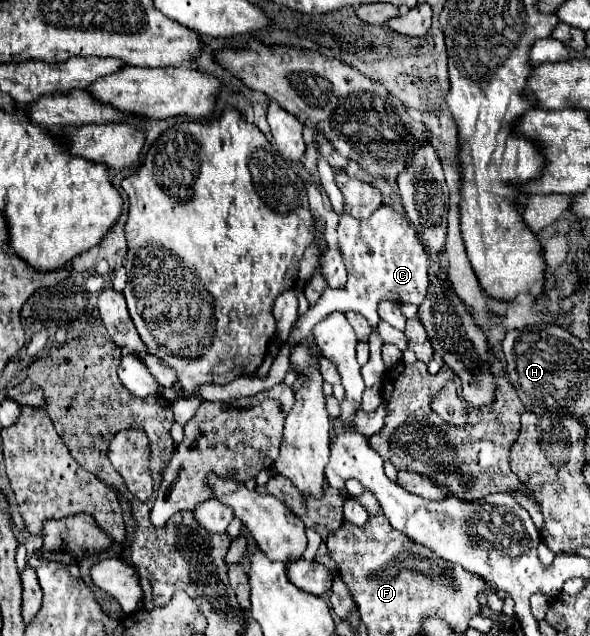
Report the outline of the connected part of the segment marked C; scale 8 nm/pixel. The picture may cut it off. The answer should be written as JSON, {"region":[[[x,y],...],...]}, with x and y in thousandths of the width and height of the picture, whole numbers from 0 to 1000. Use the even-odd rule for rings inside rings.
{"region":[[[644,324],[627,343],[610,346],[600,343],[593,336],[580,336],[576,340],[576,352],[573,352],[573,393],[580,396],[586,425],[590,425],[590,443],[586,453],[576,459],[569,459],[569,465],[542,465],[542,472],[536,475],[536,481],[529,481],[522,491],[515,491],[485,541],[502,544],[508,538],[519,538],[529,531],[529,516],[536,513],[536,506],[556,500],[563,491],[590,491],[590,487],[603,487],[614,497],[620,497],[620,503],[631,513],[631,525],[627,525],[627,566],[624,572],[614,575],[614,594],[617,604],[627,610],[634,604],[644,604],[651,597],[651,585],[654,575],[644,563],[644,550],[651,535],[644,531],[644,525],[637,522],[641,516],[641,478],[647,472],[664,472],[664,475],[695,475],[712,481],[719,475],[719,469],[725,465],[725,453],[729,453],[729,399],[725,390],[715,384],[715,377],[708,374],[708,368],[695,358],[695,352],[688,349],[685,340],[678,340],[675,333],[668,333],[661,324]]]}

